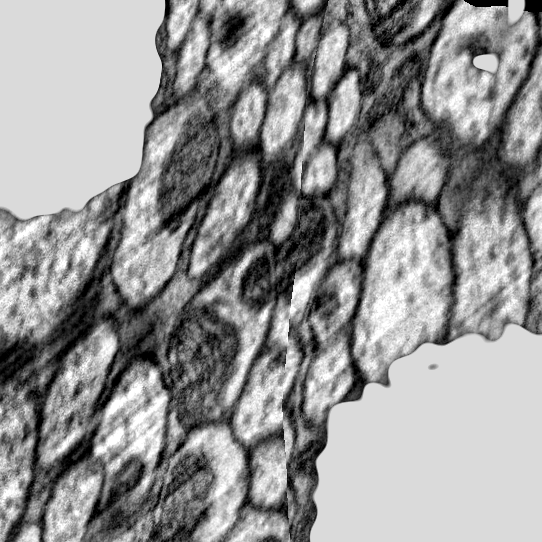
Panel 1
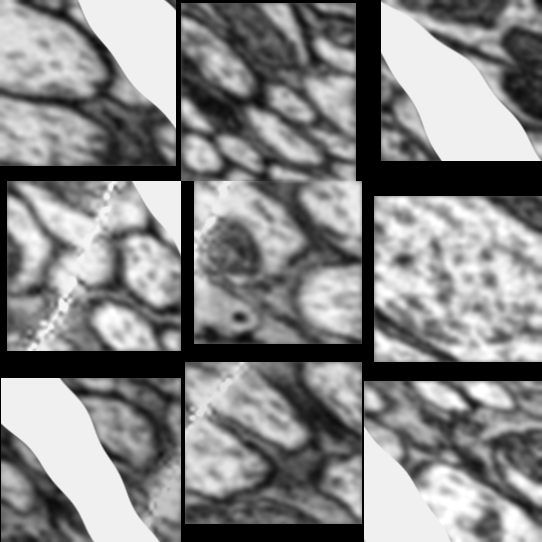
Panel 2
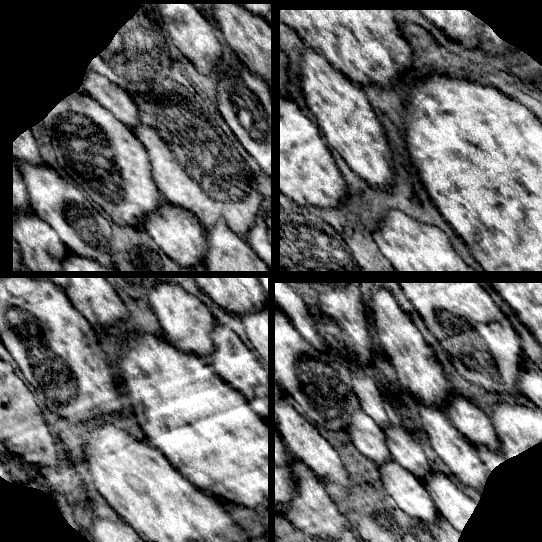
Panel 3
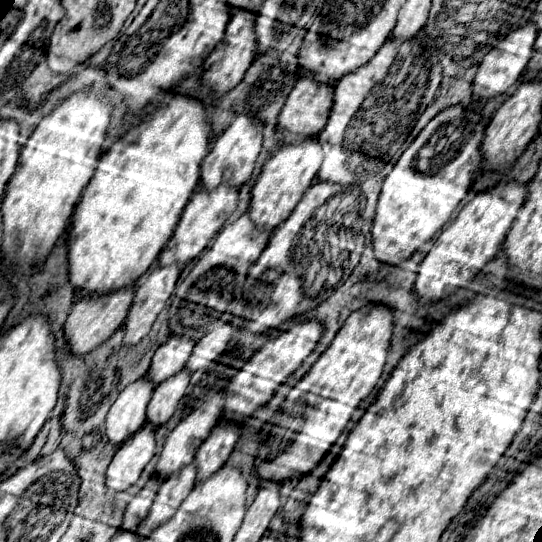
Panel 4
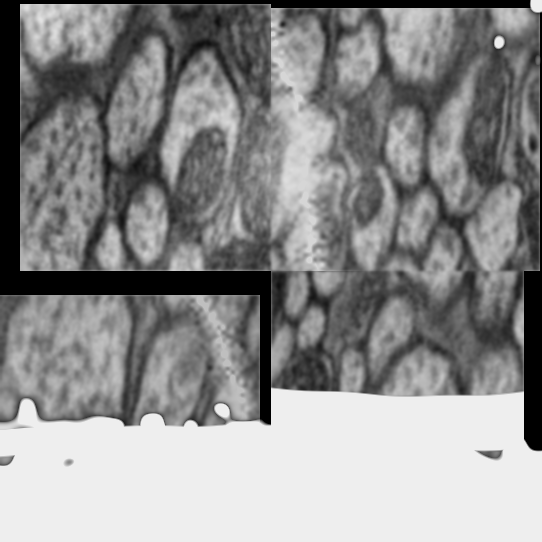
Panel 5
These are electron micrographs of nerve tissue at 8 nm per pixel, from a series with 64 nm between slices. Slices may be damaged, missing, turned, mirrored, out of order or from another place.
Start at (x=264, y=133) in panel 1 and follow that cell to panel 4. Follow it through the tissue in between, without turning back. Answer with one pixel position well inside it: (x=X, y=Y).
(x=182, y=442)

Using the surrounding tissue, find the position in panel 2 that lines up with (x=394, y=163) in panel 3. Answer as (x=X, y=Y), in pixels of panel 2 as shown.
(x=299, y=415)

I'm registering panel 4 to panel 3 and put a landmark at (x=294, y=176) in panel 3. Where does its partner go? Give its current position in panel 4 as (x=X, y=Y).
(x=397, y=213)

